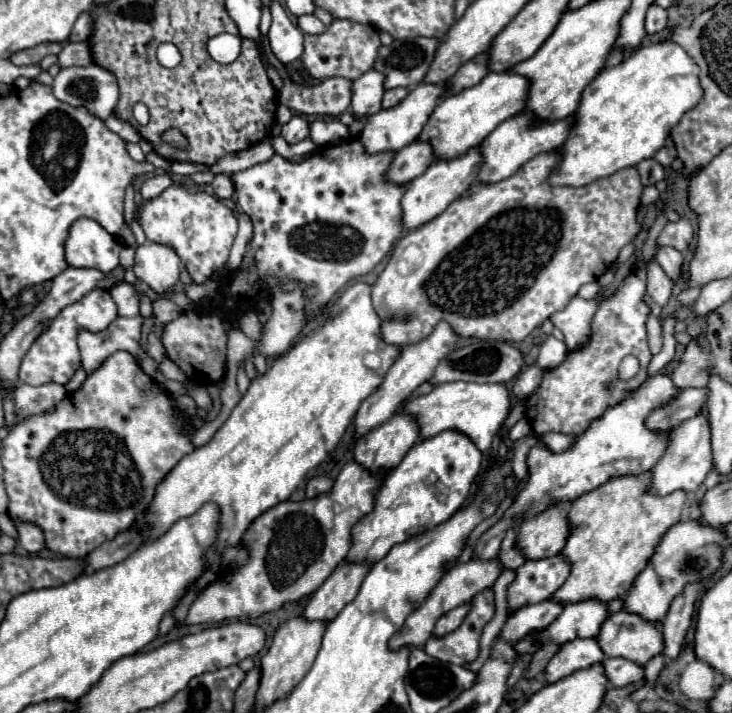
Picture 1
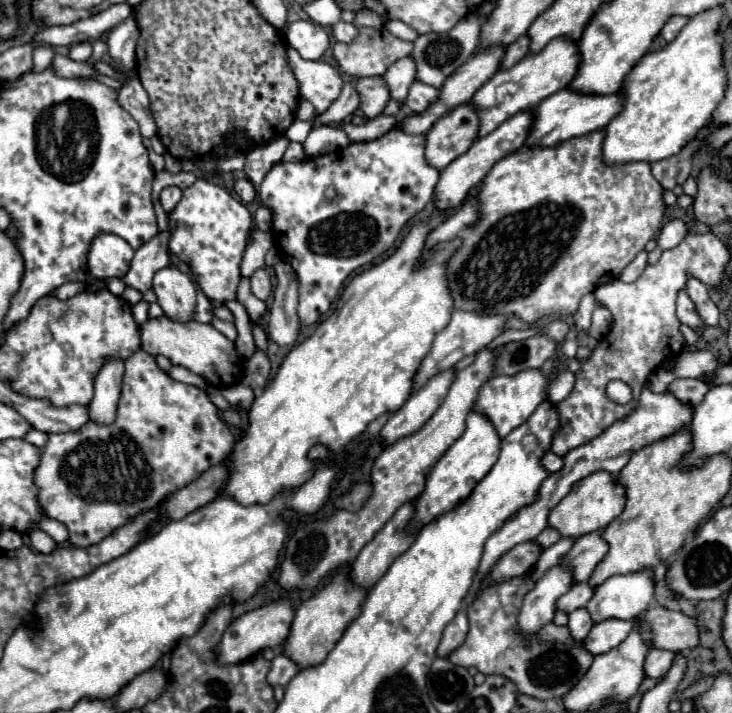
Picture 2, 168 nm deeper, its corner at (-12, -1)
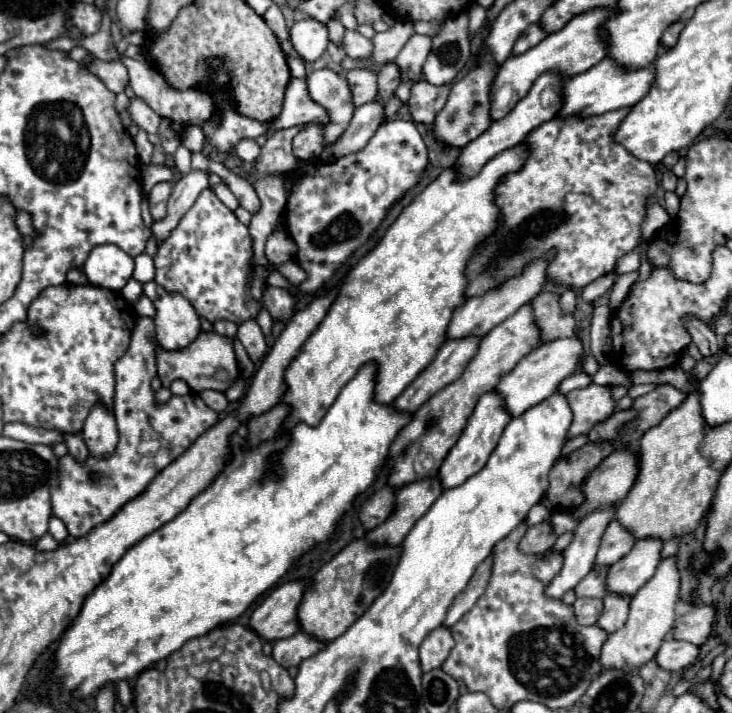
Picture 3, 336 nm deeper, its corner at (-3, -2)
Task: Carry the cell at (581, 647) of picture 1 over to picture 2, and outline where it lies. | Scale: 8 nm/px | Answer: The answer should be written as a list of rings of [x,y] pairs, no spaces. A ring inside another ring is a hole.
[[[608,618],[604,622],[598,622],[594,624],[594,628],[590,630],[588,638],[584,640],[586,648],[598,656],[598,654],[604,654],[612,648],[616,648],[626,636],[628,632],[632,630],[634,622],[632,620],[620,620],[620,618]]]

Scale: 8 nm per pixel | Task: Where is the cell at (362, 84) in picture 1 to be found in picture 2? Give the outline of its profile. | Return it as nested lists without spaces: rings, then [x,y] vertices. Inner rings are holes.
[[[406,56],[398,62],[394,62],[388,72],[384,74],[386,84],[390,88],[390,96],[396,100],[406,100],[408,90],[412,86],[412,82],[416,82],[416,62],[412,56]]]

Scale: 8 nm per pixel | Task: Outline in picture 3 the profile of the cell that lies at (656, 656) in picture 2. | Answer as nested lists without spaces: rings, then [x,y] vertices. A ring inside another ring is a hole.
[[[665,639],[661,649],[655,655],[655,661],[661,669],[667,671],[681,671],[689,665],[693,665],[693,661],[697,659],[699,647],[685,643],[685,641],[675,641],[675,639]]]

